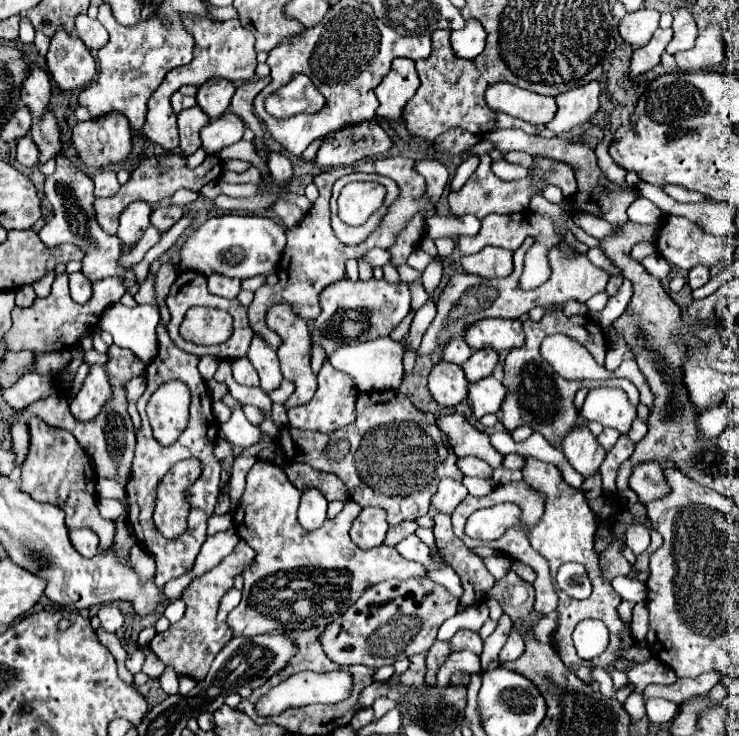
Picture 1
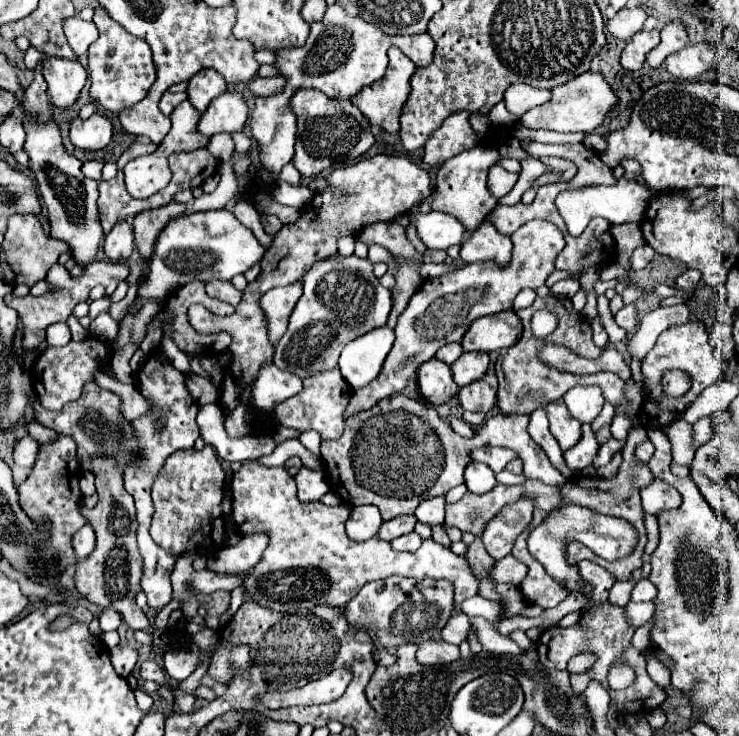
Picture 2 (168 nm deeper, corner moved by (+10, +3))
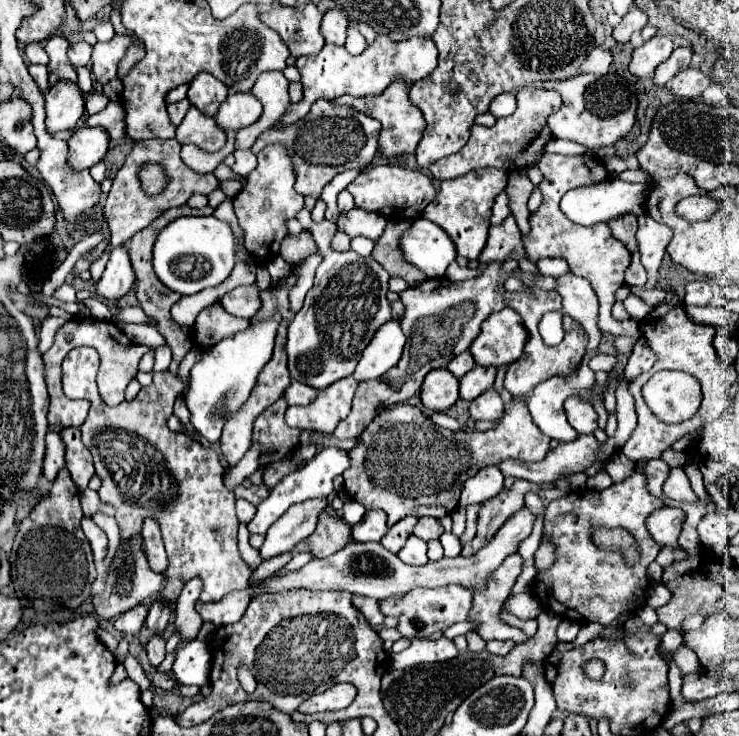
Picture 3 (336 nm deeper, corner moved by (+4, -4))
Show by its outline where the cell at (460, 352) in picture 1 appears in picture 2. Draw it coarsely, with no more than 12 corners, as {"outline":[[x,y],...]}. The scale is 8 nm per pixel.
{"outline":[[460,343],[438,349],[436,359],[452,365],[462,355]]}

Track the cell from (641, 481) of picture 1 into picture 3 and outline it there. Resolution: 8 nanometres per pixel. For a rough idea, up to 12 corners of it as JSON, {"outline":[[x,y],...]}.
{"outline":[[664,506],[646,526],[660,546],[676,548],[684,512]]}

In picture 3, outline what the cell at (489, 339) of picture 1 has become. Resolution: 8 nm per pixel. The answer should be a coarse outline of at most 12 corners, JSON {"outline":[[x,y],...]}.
{"outline":[[512,308],[492,314],[470,344],[476,366],[522,356],[526,330]]}

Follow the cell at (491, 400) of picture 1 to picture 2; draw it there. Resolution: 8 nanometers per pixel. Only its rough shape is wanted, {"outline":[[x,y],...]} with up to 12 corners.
{"outline":[[484,379],[460,389],[464,411],[488,413],[496,405],[496,389]]}

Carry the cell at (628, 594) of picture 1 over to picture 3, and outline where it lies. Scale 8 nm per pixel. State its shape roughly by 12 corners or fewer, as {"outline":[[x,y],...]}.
{"outline":[[664,584],[652,588],[646,604],[652,608],[668,604],[672,598]]}

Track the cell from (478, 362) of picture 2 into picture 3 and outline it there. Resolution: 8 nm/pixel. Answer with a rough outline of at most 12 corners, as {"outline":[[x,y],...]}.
{"outline":[[472,368],[460,378],[460,398],[490,390],[496,368]]}

